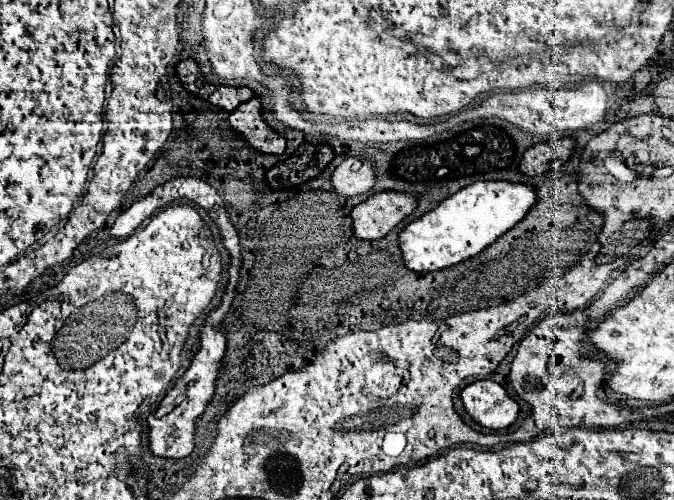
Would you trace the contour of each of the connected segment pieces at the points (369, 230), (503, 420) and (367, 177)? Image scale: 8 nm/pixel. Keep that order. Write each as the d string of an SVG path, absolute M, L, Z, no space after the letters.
M379 191L371 193L363 203L353 211L355 235L359 239L381 239L385 237L399 221L411 215L417 207L413 195L401 195L401 191Z
M479 379L461 393L467 413L487 429L505 429L519 415L519 403L509 397L507 389L491 379Z
M351 155L333 171L331 183L333 189L345 197L367 193L375 183L373 163L369 163L369 159L357 159L355 155Z

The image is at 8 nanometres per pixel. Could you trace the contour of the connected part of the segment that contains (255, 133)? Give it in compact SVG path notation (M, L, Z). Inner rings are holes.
M253 97L251 101L239 105L229 115L229 123L235 131L239 131L249 145L259 149L261 153L283 153L287 147L287 139L267 125L263 119L263 105L259 97Z

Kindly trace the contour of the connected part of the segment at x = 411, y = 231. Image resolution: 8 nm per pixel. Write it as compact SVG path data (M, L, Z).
M505 179L471 183L401 231L399 243L405 265L417 273L427 273L463 263L481 253L485 247L493 245L501 235L515 227L535 203L537 189L529 183L511 183Z

